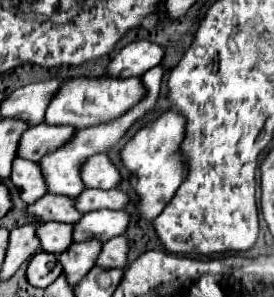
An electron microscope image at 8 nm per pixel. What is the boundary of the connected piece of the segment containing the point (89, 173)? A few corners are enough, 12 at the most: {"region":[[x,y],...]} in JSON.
{"region":[[107,155],[83,165],[83,181],[95,189],[115,189],[121,173]]}

